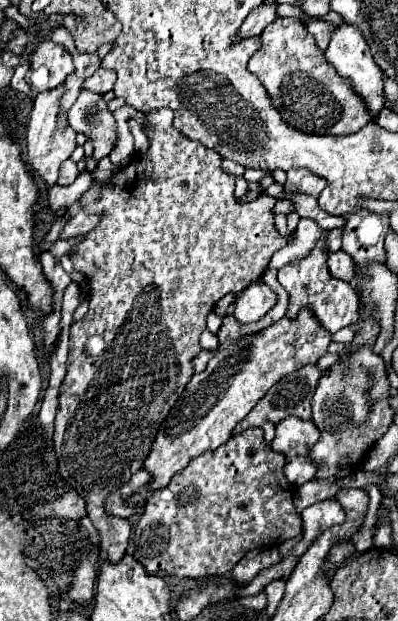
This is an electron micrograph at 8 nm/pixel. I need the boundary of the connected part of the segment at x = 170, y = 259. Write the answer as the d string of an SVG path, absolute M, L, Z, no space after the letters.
M168 108L148 112L146 120L148 120L148 126L144 128L144 132L150 138L148 152L140 160L134 160L126 168L120 168L118 176L114 176L108 184L94 184L80 200L82 206L84 206L84 212L102 212L104 218L92 232L88 232L86 240L76 246L76 254L72 256L74 268L84 272L86 278L88 278L88 284L90 284L90 310L88 310L84 320L74 322L72 328L70 328L68 372L66 372L66 378L64 378L62 386L60 386L60 408L58 408L56 426L54 426L54 450L56 450L56 456L58 456L60 474L88 502L88 506L86 506L88 518L98 528L102 554L110 562L120 562L122 556L126 554L128 538L130 538L130 524L124 518L116 518L116 516L110 516L110 514L104 512L106 494L118 490L118 486L124 486L130 480L130 476L142 468L142 462L146 460L146 454L150 452L150 446L152 446L152 442L156 438L156 432L160 430L160 426L162 426L164 418L168 416L170 408L180 398L180 394L184 392L188 380L194 374L192 360L202 350L200 344L198 344L198 338L206 330L206 316L212 312L214 304L222 296L226 296L228 292L238 294L246 286L250 286L250 282L256 282L264 274L264 270L266 270L270 258L274 256L274 252L286 246L286 238L282 238L278 234L276 226L274 226L274 212L272 212L274 202L276 202L274 198L268 198L268 194L260 194L254 202L238 204L236 198L234 198L234 176L222 172L222 168L220 168L222 156L218 152L214 152L214 150L202 146L200 142L186 138L182 132L178 132L172 126L172 110L168 110Z

